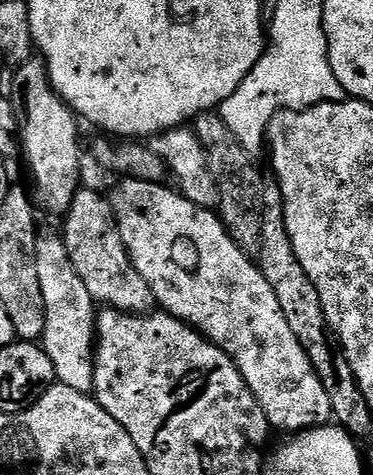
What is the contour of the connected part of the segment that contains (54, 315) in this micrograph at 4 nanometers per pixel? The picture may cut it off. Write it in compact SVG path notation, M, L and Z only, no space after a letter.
M40 232L37 239L37 275L41 279L41 295L45 295L45 331L42 347L53 359L53 371L58 384L73 387L73 391L90 394L95 387L95 347L97 344L97 303L89 295L85 283L81 283L81 275L77 275L77 267L69 259L67 245L58 232Z

